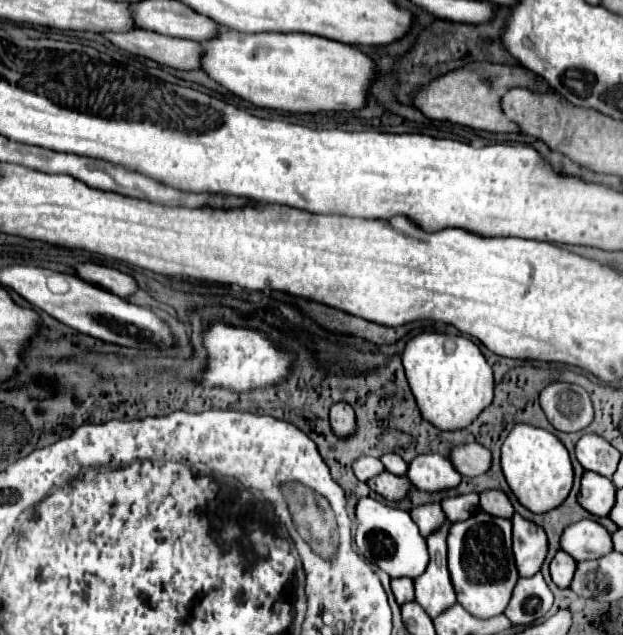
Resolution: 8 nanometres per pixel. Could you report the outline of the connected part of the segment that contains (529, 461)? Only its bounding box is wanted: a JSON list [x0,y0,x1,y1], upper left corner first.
[502,425,574,515]

